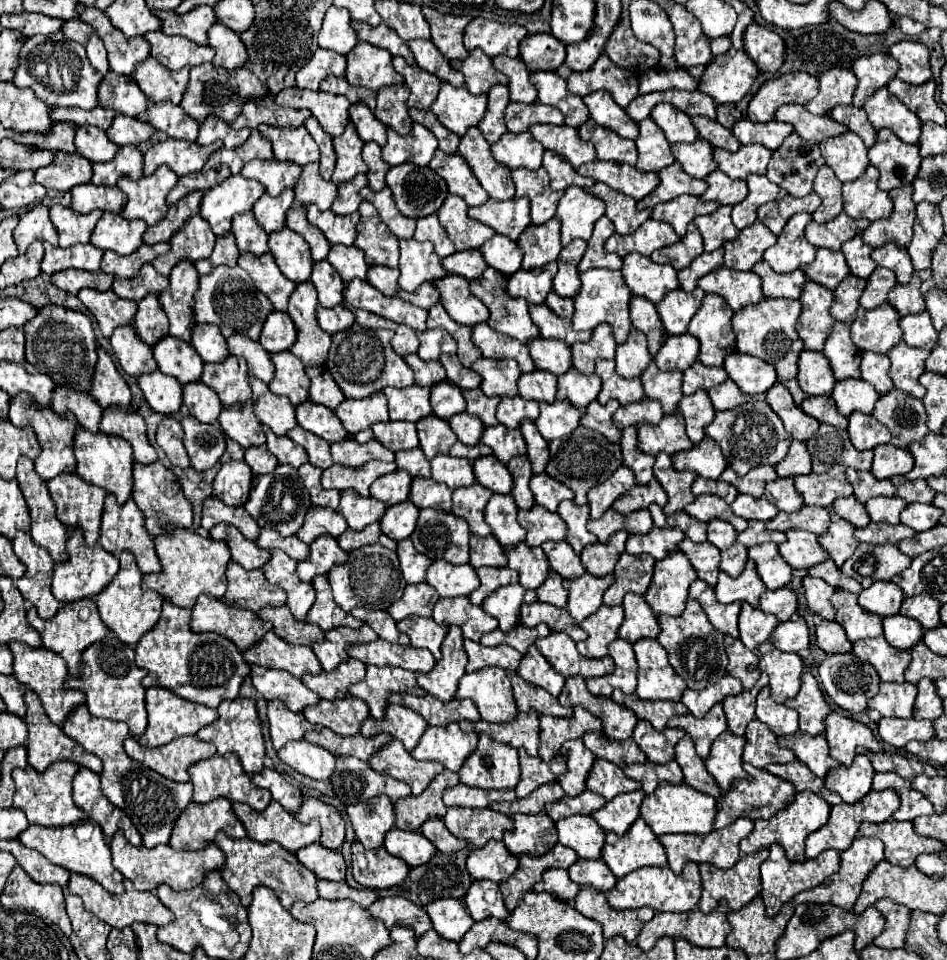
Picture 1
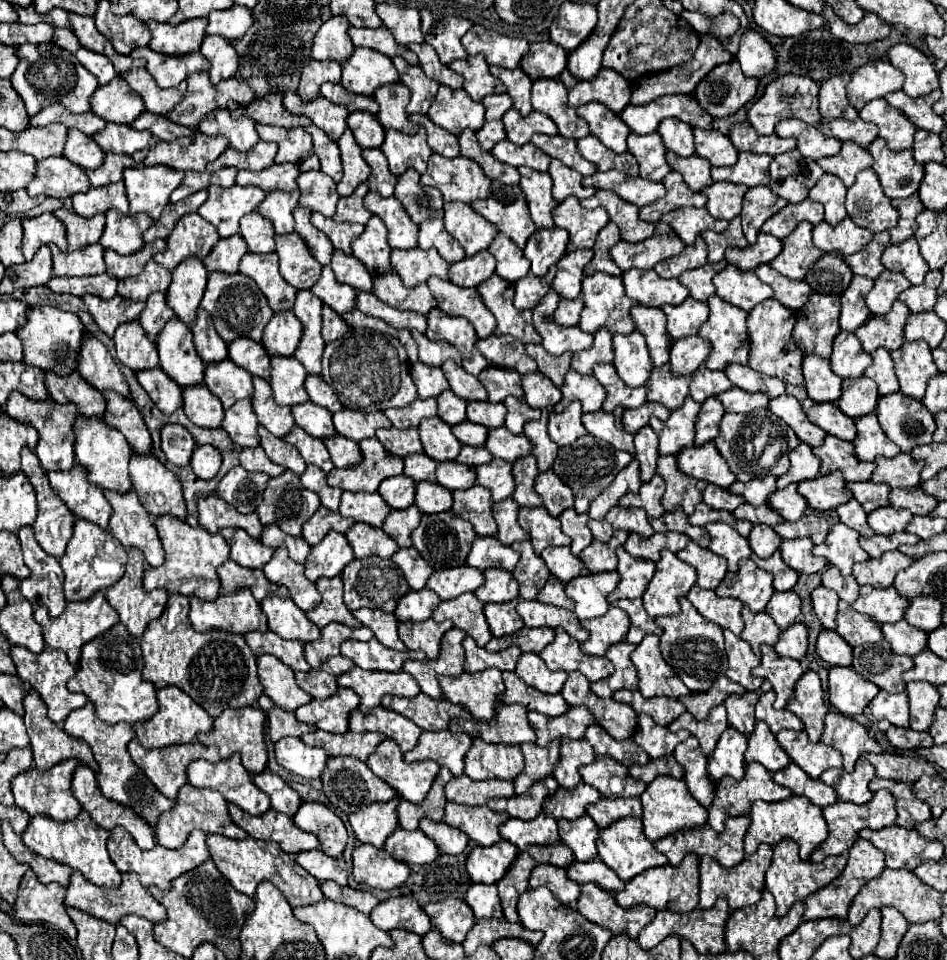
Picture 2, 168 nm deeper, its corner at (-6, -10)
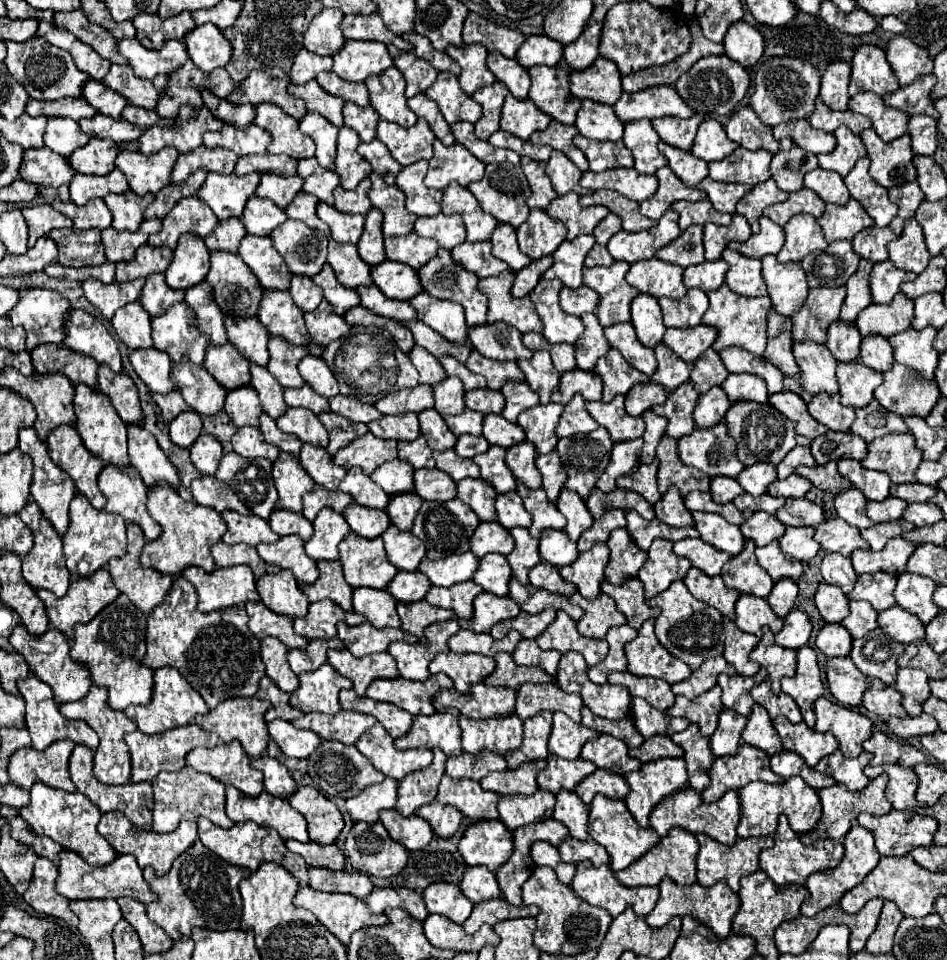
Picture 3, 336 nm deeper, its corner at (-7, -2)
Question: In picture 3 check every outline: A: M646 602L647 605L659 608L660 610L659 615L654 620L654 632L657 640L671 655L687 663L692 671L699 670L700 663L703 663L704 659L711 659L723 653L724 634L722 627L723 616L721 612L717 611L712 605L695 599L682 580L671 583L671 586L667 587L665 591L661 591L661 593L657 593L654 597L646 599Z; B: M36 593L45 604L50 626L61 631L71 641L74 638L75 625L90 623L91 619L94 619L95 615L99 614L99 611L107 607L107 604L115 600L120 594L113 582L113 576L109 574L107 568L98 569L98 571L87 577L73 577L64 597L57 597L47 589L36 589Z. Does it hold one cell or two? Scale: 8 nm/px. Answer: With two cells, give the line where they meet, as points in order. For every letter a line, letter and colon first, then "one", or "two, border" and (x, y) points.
A: one
B: one

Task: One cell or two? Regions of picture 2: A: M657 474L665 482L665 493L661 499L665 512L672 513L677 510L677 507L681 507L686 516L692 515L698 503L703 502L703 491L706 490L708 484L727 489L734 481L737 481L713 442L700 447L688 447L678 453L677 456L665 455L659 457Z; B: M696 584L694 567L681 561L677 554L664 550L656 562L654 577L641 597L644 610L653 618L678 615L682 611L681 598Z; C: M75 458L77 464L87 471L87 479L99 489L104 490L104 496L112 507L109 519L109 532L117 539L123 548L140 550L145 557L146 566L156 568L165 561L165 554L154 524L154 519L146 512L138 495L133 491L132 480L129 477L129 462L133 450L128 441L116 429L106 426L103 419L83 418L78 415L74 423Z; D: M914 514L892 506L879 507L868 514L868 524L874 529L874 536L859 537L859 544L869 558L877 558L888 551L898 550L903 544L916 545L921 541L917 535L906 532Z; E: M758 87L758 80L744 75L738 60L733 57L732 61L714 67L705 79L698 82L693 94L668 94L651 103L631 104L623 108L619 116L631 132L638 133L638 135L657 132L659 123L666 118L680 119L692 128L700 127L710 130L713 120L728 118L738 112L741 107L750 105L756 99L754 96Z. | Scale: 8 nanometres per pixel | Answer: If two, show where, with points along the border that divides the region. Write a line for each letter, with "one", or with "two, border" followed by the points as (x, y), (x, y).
A: two, border (677, 456), (676, 465), (679, 470), (709, 483)
B: one
C: two, border (104, 490), (115, 490), (122, 494), (132, 490)
D: two, border (905, 531), (902, 530), (891, 534), (875, 534)
E: two, border (693, 93), (697, 102), (713, 119)

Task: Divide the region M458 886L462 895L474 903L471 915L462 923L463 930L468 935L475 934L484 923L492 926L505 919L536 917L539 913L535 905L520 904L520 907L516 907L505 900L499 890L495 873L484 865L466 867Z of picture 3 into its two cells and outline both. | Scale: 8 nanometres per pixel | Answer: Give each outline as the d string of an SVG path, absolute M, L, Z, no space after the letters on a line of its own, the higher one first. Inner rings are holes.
M484 865L466 867L458 886L462 895L474 904L502 896L495 873Z
M500 896L474 904L471 915L462 923L462 927L468 935L473 935L479 931L484 923L492 926L505 919L536 917L538 913L539 910L535 905L526 906L520 904L520 907L516 907Z

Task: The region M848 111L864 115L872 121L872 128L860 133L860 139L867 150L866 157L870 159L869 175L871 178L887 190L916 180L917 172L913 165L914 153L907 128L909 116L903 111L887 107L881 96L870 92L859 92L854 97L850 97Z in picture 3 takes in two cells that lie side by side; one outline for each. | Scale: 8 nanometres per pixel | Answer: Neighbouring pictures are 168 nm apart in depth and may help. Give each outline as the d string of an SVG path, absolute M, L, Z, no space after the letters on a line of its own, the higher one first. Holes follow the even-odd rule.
M859 92L850 97L848 111L859 113L872 121L873 130L882 141L890 142L908 134L909 116L903 111L885 105L881 96L870 92Z
M869 128L860 133L860 139L866 147L866 157L870 159L869 175L877 183L888 190L916 180L909 134L886 142L881 140L873 128Z

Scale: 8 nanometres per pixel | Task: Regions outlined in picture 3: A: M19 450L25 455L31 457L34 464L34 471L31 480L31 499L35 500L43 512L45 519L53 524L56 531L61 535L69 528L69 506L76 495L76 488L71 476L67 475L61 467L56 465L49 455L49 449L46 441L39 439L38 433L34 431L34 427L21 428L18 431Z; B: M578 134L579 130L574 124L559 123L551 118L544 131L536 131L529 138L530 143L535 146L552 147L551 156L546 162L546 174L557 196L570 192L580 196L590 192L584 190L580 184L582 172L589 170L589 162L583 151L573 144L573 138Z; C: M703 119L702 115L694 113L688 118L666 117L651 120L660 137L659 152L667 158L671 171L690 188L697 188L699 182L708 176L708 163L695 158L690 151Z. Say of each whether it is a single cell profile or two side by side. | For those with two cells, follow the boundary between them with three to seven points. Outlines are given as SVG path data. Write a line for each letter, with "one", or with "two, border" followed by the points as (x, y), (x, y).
A: one
B: two, border (552, 150), (555, 149), (562, 152), (581, 172)
C: two, border (660, 140), (677, 148), (689, 150)

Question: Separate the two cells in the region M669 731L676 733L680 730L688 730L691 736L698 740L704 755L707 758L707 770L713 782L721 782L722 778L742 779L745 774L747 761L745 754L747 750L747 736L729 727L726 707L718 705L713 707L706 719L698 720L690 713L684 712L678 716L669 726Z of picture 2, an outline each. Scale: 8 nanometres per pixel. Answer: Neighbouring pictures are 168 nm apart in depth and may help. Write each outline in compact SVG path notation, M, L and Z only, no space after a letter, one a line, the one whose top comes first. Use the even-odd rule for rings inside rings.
M723 704L713 707L713 711L710 711L706 719L703 720L695 719L690 713L684 712L667 726L667 729L673 733L688 730L691 736L698 740L707 758L711 753L714 753L722 733L729 729L726 707Z
M733 727L722 733L714 753L707 757L707 770L713 782L721 782L722 778L742 779L747 761L747 736L733 730Z

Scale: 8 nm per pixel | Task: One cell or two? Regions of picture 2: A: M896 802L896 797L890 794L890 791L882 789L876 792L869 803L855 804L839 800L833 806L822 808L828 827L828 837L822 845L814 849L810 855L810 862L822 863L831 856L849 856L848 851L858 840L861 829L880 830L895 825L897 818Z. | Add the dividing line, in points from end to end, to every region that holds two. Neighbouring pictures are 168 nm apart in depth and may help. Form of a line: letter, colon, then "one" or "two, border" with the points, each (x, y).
A: one

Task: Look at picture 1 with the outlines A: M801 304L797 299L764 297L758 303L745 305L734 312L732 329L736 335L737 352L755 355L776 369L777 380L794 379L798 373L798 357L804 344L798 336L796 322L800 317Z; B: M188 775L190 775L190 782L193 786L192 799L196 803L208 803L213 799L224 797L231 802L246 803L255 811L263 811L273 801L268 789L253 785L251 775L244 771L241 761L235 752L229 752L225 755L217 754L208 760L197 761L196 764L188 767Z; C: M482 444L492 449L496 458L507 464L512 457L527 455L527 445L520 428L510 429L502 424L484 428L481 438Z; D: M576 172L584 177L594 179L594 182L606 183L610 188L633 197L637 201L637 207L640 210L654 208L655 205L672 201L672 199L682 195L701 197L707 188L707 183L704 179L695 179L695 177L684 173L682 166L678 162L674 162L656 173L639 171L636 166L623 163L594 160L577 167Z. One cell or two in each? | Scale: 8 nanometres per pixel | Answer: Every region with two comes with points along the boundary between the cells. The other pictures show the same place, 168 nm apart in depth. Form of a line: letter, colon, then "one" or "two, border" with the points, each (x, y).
A: one
B: one
C: one
D: two, border (658, 173), (658, 184), (637, 201)

